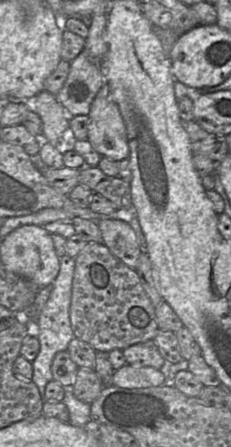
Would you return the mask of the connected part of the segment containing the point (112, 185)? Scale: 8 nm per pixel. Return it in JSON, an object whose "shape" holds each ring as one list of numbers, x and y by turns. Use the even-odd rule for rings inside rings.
{"shape":[[84,166,79,170,79,184,111,201,118,211,132,211,130,184,119,176,105,175,98,167]]}

